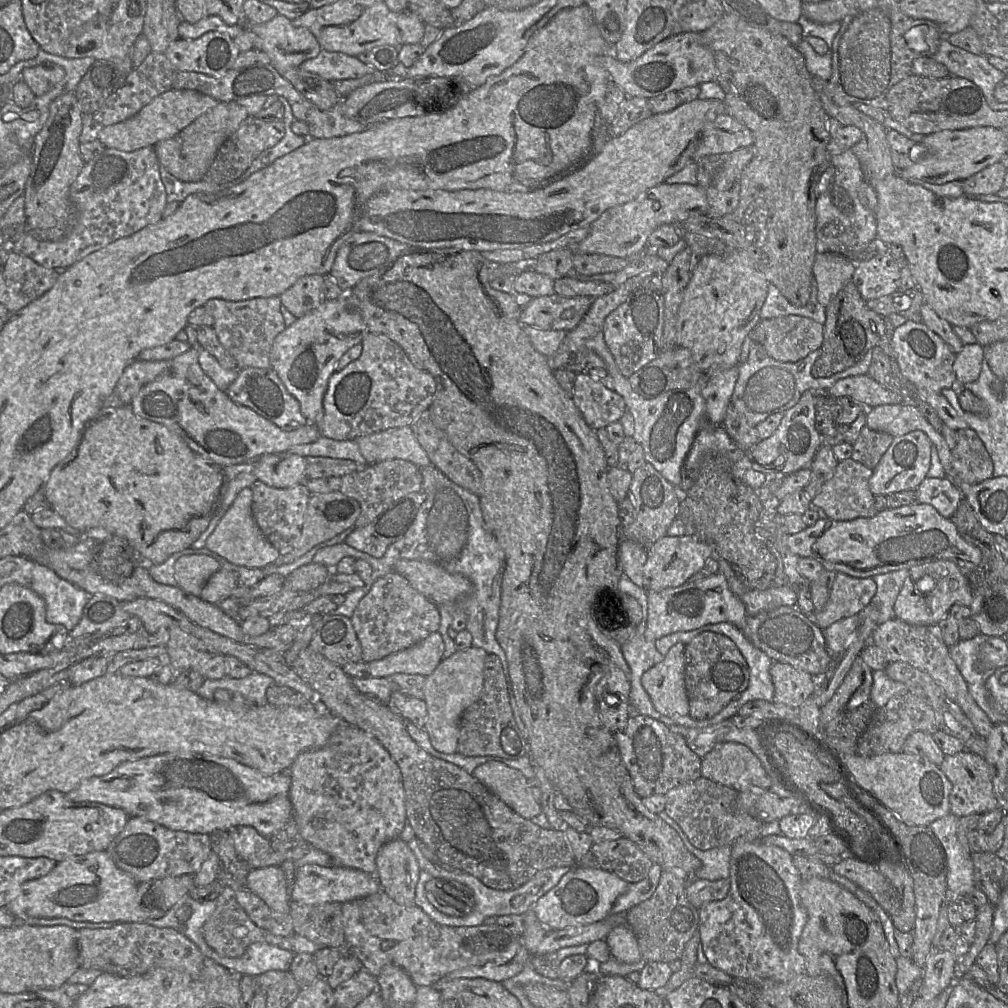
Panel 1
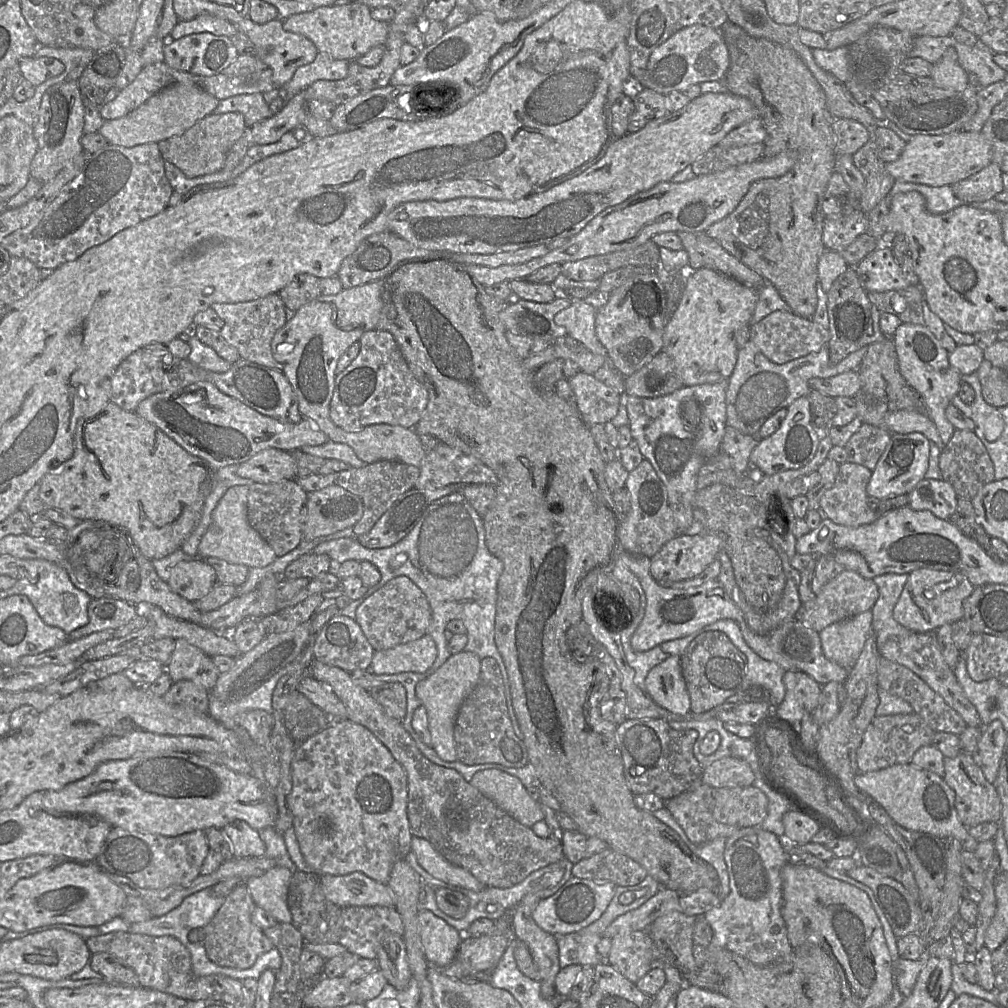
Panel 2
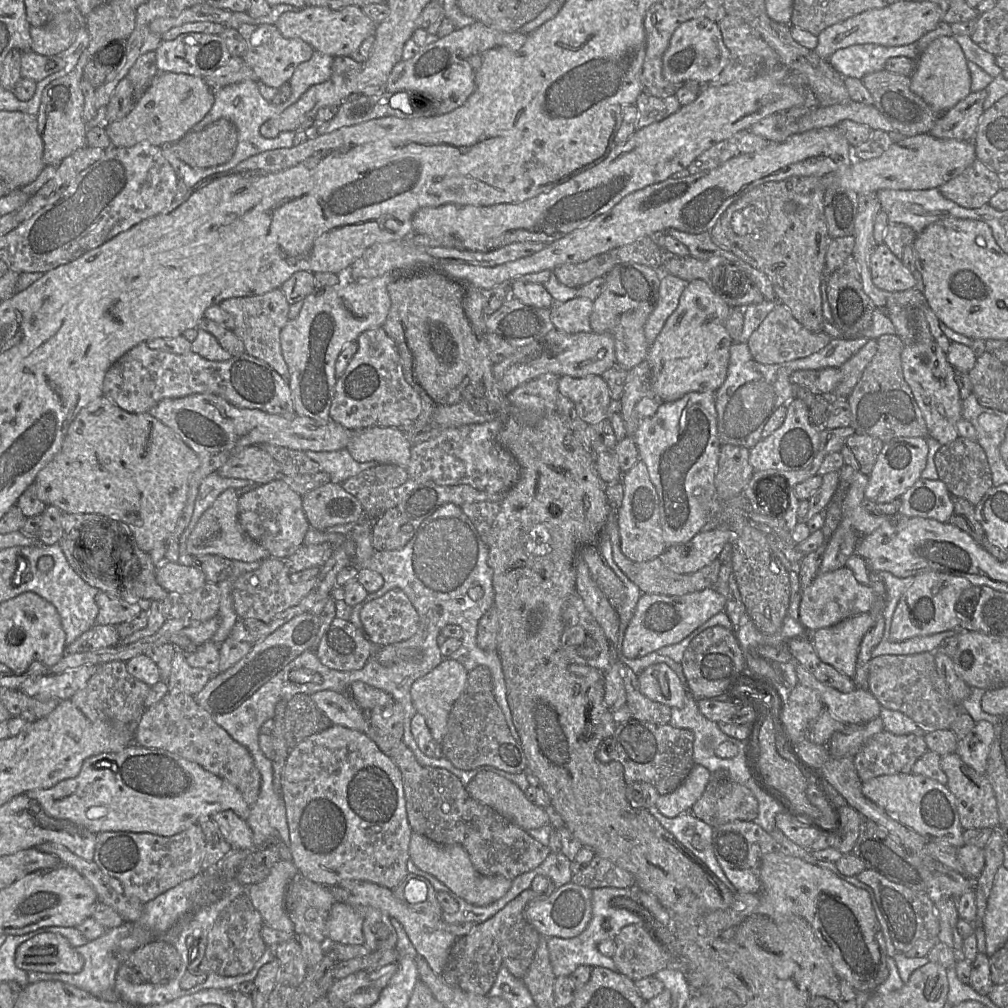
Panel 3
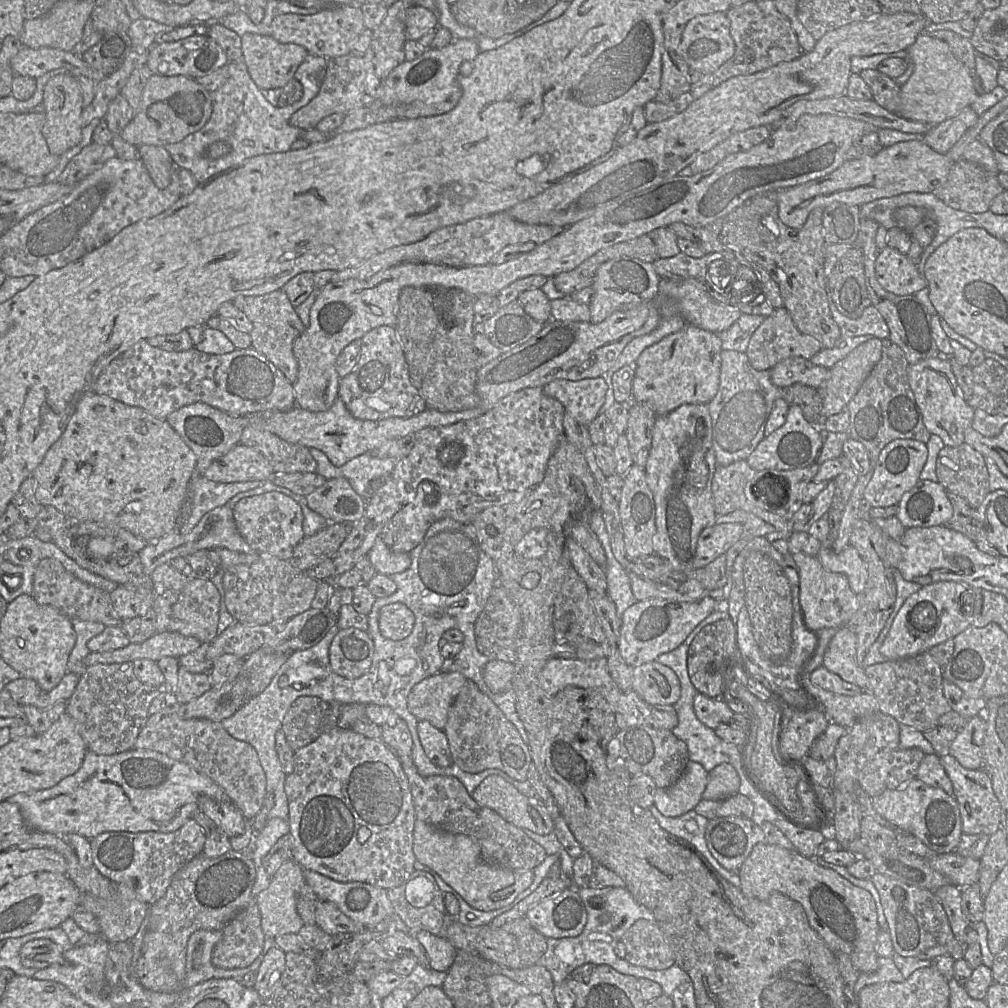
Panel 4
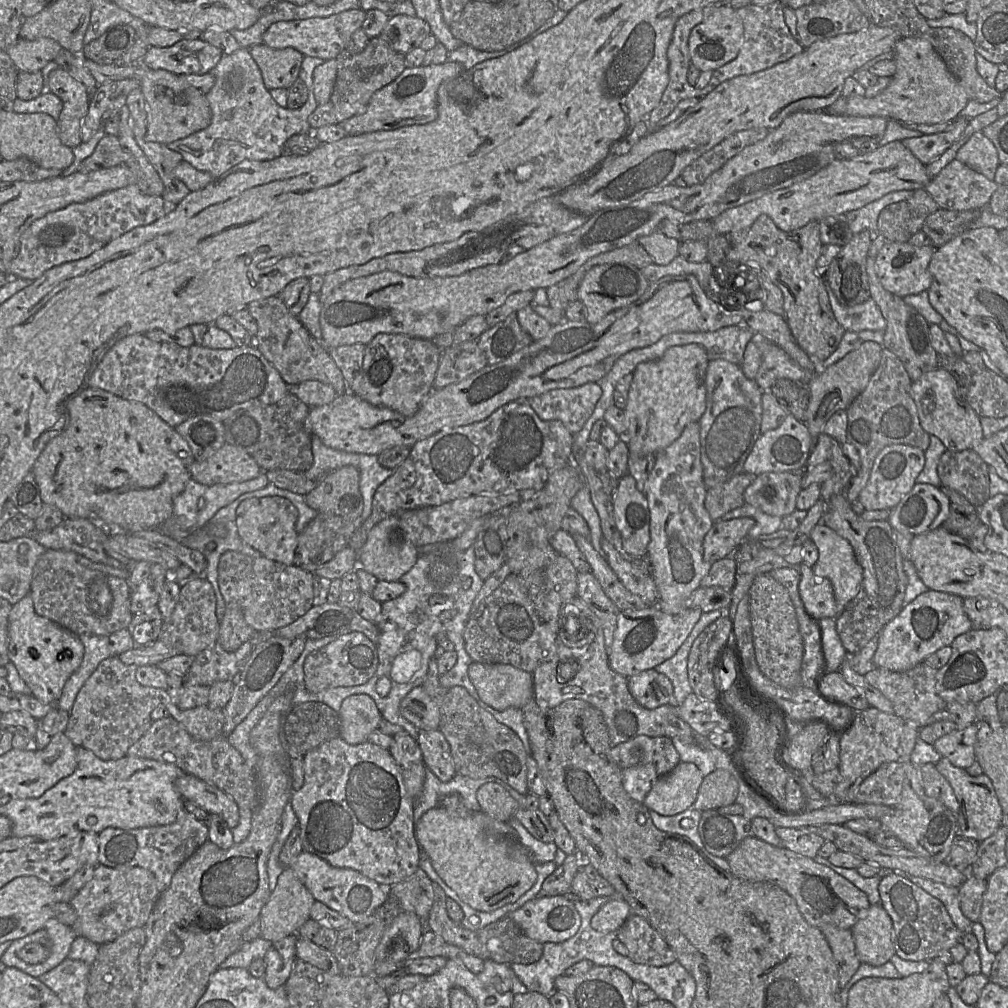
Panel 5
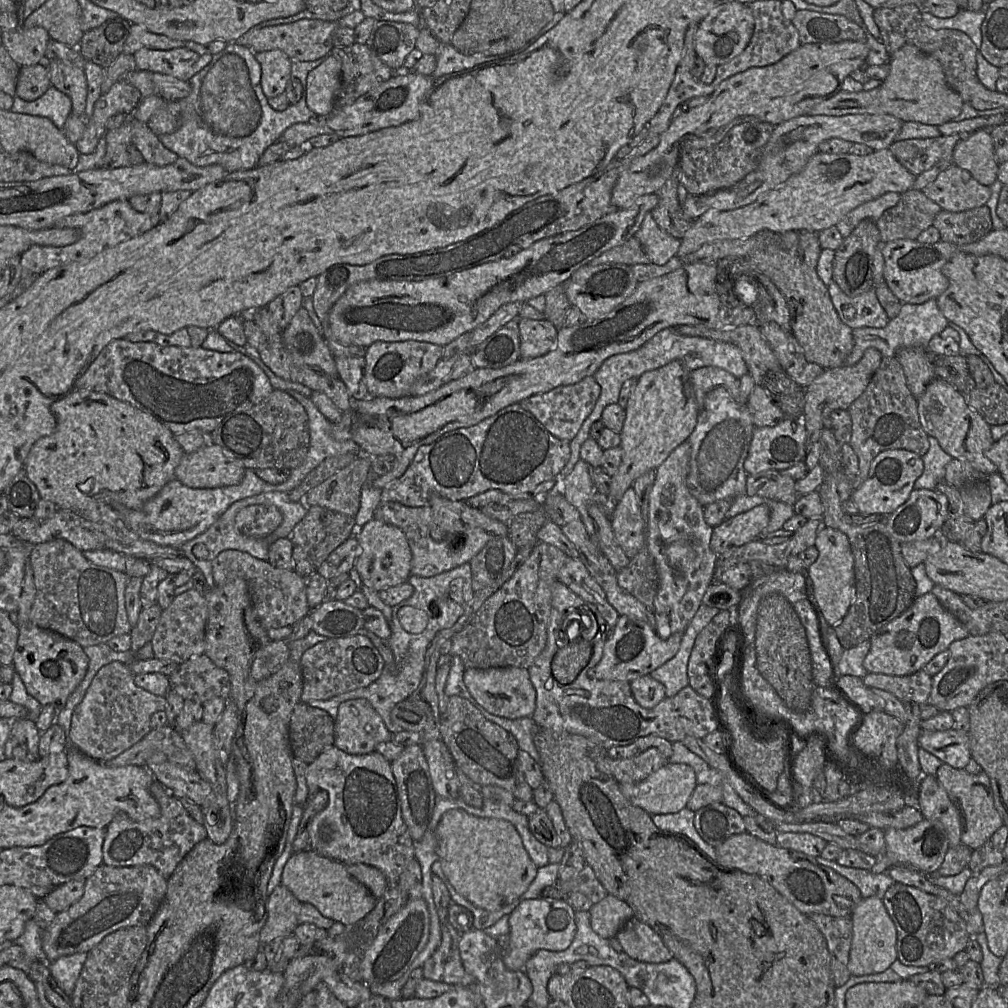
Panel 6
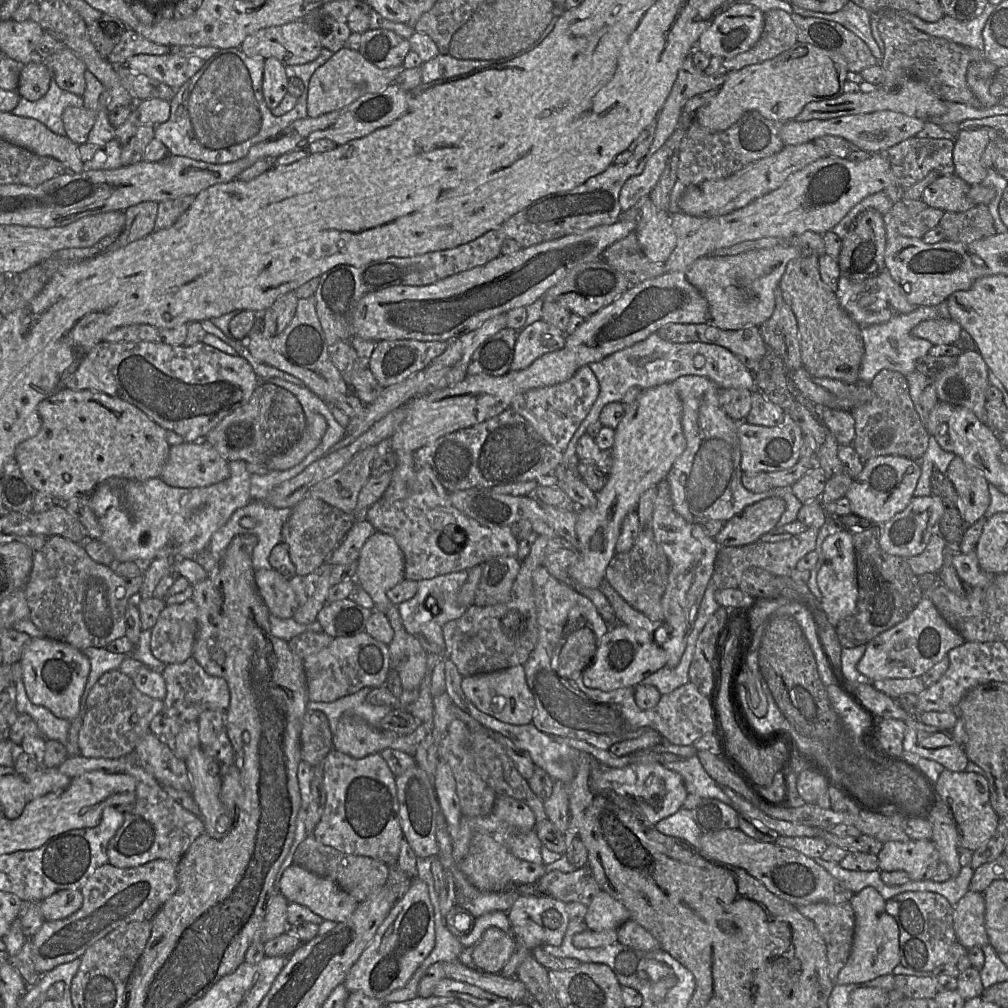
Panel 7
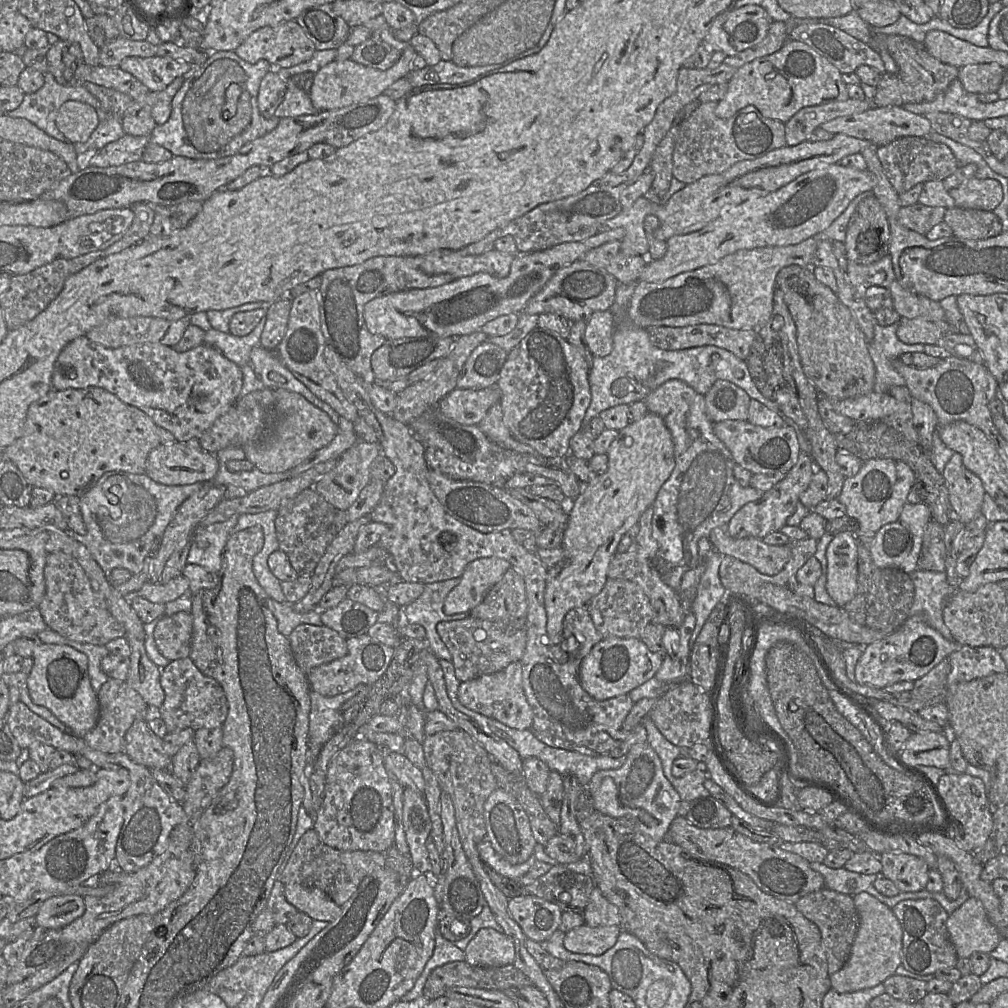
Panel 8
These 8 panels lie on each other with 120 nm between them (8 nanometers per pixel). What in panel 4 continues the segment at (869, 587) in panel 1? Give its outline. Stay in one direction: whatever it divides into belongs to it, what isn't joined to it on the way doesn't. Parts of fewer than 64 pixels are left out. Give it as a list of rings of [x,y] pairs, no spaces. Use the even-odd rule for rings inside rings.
[[[800,551],[793,554],[800,580],[800,605],[805,625],[812,631],[824,628],[838,629],[859,609],[859,598],[850,588],[848,579],[841,573],[827,571],[817,556],[810,556]]]

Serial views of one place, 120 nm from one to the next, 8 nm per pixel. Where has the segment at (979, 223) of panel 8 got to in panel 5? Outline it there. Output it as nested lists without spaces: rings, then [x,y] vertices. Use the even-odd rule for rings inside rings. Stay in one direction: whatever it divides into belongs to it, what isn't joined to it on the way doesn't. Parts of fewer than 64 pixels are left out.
[[[940,209],[929,215],[922,231],[930,238],[935,249],[942,247],[955,236],[970,228],[980,214],[980,210],[954,211]]]

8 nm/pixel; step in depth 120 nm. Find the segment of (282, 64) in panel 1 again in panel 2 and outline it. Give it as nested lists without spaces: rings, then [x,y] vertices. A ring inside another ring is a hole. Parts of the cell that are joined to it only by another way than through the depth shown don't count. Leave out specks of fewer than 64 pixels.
[[[246,17],[233,24],[252,41],[256,56],[272,70],[273,81],[278,88],[287,84],[299,67],[312,63],[319,53],[316,45],[306,36],[286,31],[281,18],[257,24]]]

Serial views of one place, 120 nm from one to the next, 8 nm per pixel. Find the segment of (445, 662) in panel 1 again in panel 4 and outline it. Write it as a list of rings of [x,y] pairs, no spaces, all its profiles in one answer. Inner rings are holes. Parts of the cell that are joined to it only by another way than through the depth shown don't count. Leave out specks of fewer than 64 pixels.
[[[438,672],[415,684],[407,696],[407,709],[417,719],[443,730],[448,711],[467,679],[459,672]]]

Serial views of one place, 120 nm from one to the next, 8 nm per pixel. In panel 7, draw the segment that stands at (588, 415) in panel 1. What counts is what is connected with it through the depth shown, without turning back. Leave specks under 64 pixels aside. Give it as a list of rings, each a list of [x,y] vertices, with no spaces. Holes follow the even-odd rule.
[[[588,365],[562,383],[527,390],[516,395],[510,408],[522,416],[556,450],[564,452],[599,395],[599,383]]]

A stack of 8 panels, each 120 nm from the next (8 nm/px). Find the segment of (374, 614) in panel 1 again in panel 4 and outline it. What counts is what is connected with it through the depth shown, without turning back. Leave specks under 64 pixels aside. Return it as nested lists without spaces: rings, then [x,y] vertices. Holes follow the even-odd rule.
[[[403,603],[385,605],[379,612],[380,633],[391,640],[403,640],[413,630],[414,613]]]

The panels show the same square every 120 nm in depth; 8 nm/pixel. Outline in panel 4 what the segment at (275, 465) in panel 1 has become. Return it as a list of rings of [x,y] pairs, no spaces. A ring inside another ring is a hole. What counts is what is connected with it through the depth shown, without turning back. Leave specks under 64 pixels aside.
[[[238,443],[225,455],[213,461],[202,476],[215,482],[230,483],[263,482],[273,474],[270,462],[261,452]]]

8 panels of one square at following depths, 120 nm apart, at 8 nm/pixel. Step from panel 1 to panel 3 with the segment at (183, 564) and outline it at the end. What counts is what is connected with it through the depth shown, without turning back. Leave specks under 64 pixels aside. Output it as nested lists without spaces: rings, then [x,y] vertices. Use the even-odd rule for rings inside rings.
[[[167,561],[158,565],[156,580],[171,596],[191,593],[206,583],[204,573],[193,565]]]

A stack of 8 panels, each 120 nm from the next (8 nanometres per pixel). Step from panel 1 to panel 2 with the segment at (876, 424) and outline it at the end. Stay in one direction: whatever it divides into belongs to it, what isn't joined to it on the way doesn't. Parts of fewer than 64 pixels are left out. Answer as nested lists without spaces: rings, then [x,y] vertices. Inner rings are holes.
[[[920,409],[890,412],[883,419],[883,427],[892,434],[921,433],[939,449],[945,446],[933,421]]]

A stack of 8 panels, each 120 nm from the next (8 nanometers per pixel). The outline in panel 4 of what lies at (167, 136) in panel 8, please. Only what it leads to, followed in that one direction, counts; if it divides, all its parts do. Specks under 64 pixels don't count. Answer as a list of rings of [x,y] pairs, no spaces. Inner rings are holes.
[[[308,54],[294,75],[294,79],[303,87],[301,99],[291,105],[279,107],[272,105],[264,97],[262,90],[250,77],[243,60],[229,61],[227,63],[229,78],[220,88],[211,92],[213,110],[208,122],[200,130],[189,134],[180,142],[164,146],[171,155],[175,167],[189,170],[199,184],[204,184],[212,177],[251,157],[291,150],[292,143],[301,137],[301,133],[308,130],[290,125],[290,118],[318,94],[321,73],[325,71],[327,62],[328,59],[324,57]],[[216,141],[228,142],[231,145],[231,151],[220,159],[208,159],[205,156],[205,150]]]

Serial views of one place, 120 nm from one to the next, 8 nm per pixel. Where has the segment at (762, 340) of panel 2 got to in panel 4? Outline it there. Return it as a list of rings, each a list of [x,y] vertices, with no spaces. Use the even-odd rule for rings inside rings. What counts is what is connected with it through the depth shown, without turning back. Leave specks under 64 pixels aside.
[[[783,306],[774,309],[773,313],[766,317],[756,329],[749,341],[746,355],[755,370],[763,371],[770,370],[777,363],[791,357],[802,357],[810,360],[821,349],[823,348],[818,340],[797,329],[788,310]]]

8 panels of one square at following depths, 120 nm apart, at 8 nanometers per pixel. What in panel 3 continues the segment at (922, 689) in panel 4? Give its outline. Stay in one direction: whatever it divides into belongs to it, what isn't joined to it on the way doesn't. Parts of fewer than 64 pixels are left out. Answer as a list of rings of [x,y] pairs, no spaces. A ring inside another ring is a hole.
[[[934,652],[877,656],[869,662],[867,689],[882,708],[905,714],[923,733],[949,729],[960,708],[935,690],[931,682],[932,672],[936,672]]]

